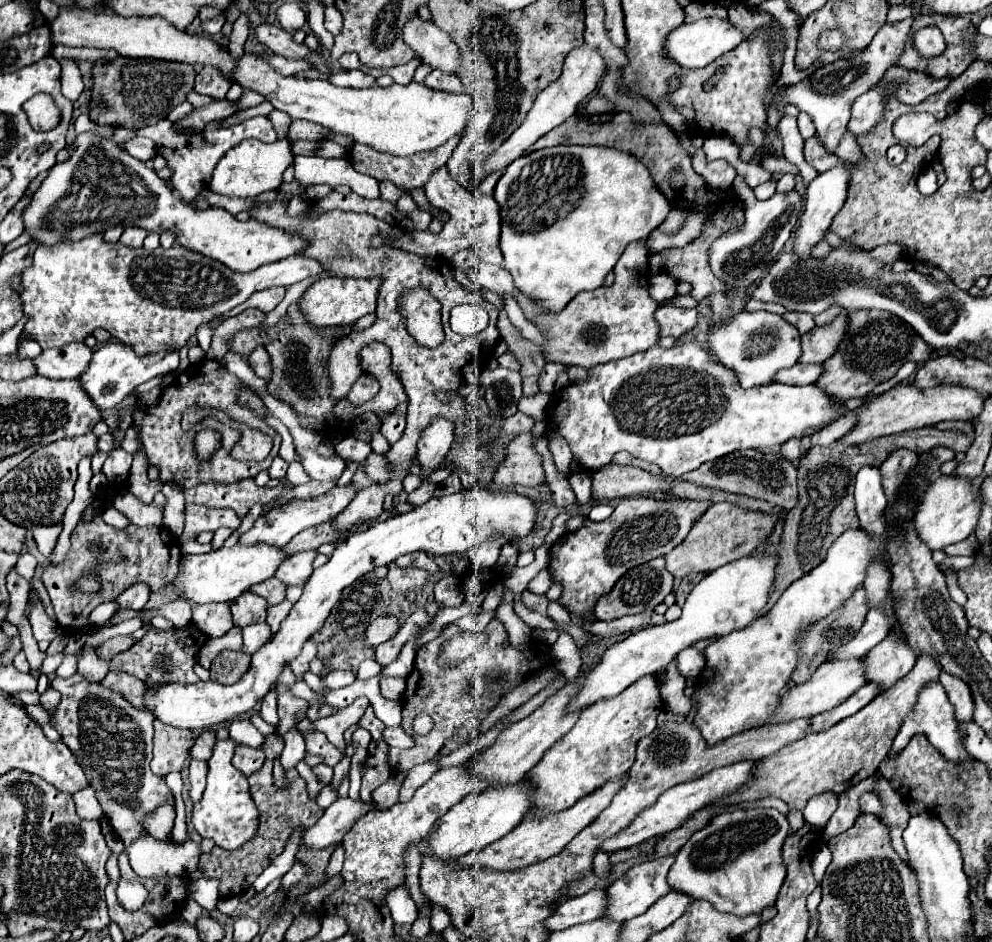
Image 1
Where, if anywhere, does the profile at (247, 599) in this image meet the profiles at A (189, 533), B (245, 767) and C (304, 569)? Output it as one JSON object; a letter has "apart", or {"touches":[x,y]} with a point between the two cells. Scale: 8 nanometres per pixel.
{"A":"apart","B":"apart","C":"apart"}

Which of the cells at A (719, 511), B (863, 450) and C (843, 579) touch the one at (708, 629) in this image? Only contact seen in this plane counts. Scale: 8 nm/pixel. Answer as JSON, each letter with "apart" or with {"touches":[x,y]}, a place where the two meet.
{"A":{"touches":[727,562]},"B":{"touches":[775,571]},"C":{"touches":[739,628]}}

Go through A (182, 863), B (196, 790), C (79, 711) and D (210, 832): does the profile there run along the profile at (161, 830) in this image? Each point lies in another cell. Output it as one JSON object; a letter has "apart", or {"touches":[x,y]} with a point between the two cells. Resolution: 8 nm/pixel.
{"A":{"touches":[157,840]},"B":"apart","C":{"touches":[148,813]},"D":"apart"}

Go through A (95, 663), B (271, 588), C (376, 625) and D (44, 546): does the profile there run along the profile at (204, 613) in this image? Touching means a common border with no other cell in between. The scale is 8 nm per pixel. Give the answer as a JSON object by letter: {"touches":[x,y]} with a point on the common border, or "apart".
{"A":"apart","B":"apart","C":"apart","D":"apart"}

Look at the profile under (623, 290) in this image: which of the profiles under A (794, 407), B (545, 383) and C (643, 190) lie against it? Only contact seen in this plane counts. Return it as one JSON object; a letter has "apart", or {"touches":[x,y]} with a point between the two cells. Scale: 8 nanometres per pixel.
{"A":{"touches":[623,356]},"B":{"touches":[558,362]},"C":{"touches":[538,302]}}

